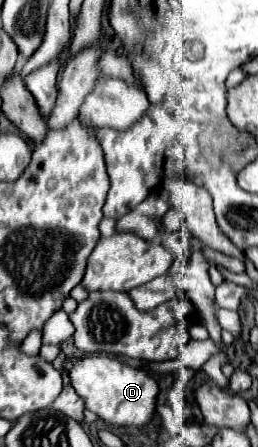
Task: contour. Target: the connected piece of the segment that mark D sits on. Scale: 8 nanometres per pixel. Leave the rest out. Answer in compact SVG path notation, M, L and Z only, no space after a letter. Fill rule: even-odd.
M67 356L63 368L71 378L75 392L85 400L87 410L95 412L101 420L115 426L143 426L151 420L155 412L157 382L139 368L127 366L117 358L107 356Z

